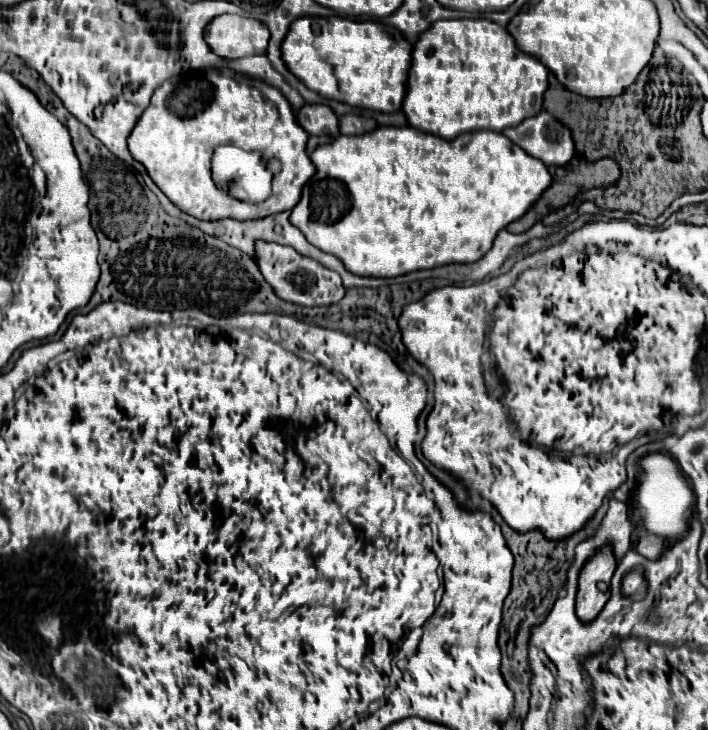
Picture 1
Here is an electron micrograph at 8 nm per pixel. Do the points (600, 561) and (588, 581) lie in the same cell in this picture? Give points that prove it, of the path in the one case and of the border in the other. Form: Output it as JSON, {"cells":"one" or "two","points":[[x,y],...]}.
{"cells":"one","points":[[598,572]]}

